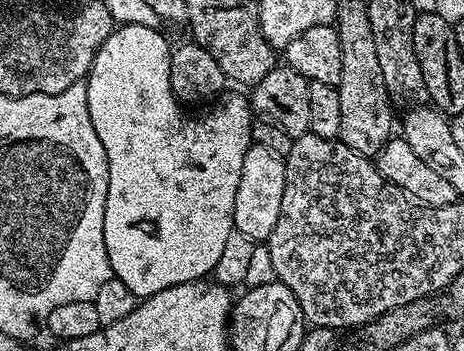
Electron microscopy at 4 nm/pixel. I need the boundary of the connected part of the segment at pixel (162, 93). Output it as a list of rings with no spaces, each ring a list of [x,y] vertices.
[[[118,25],[111,36],[99,48],[95,60],[91,64],[84,79],[87,88],[87,112],[91,114],[91,124],[95,124],[95,136],[103,140],[103,152],[107,152],[107,204],[103,208],[103,244],[107,244],[107,260],[113,269],[113,277],[123,280],[127,288],[139,300],[155,296],[155,292],[163,292],[175,284],[187,284],[212,275],[226,246],[227,236],[233,231],[233,213],[235,212],[235,192],[239,192],[239,172],[243,172],[243,156],[247,156],[247,148],[253,142],[251,128],[255,115],[248,97],[241,94],[226,93],[220,100],[212,103],[213,111],[206,118],[188,118],[181,109],[171,88],[171,43],[161,35],[162,31],[155,26],[122,26]]]

